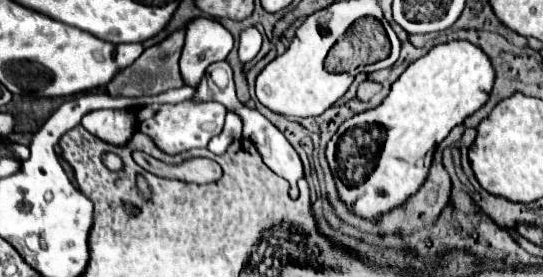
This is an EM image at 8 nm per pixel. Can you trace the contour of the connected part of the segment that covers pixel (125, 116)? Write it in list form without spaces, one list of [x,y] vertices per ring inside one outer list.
[[[131,107],[91,111],[81,119],[81,125],[99,139],[107,139],[107,143],[127,143],[135,133],[135,115],[131,111]]]

